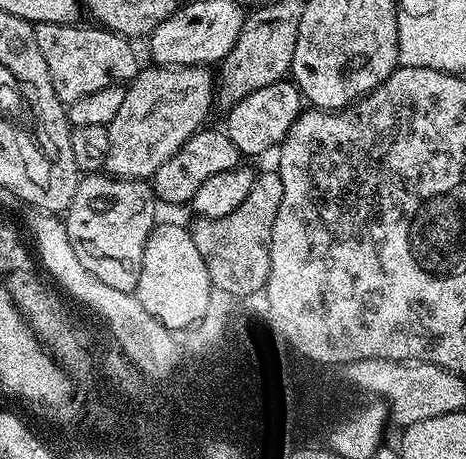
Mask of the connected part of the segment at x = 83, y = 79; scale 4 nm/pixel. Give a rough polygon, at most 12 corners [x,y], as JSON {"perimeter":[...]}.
{"perimeter":[[83,23],[35,26],[64,106],[141,70],[128,38]]}

